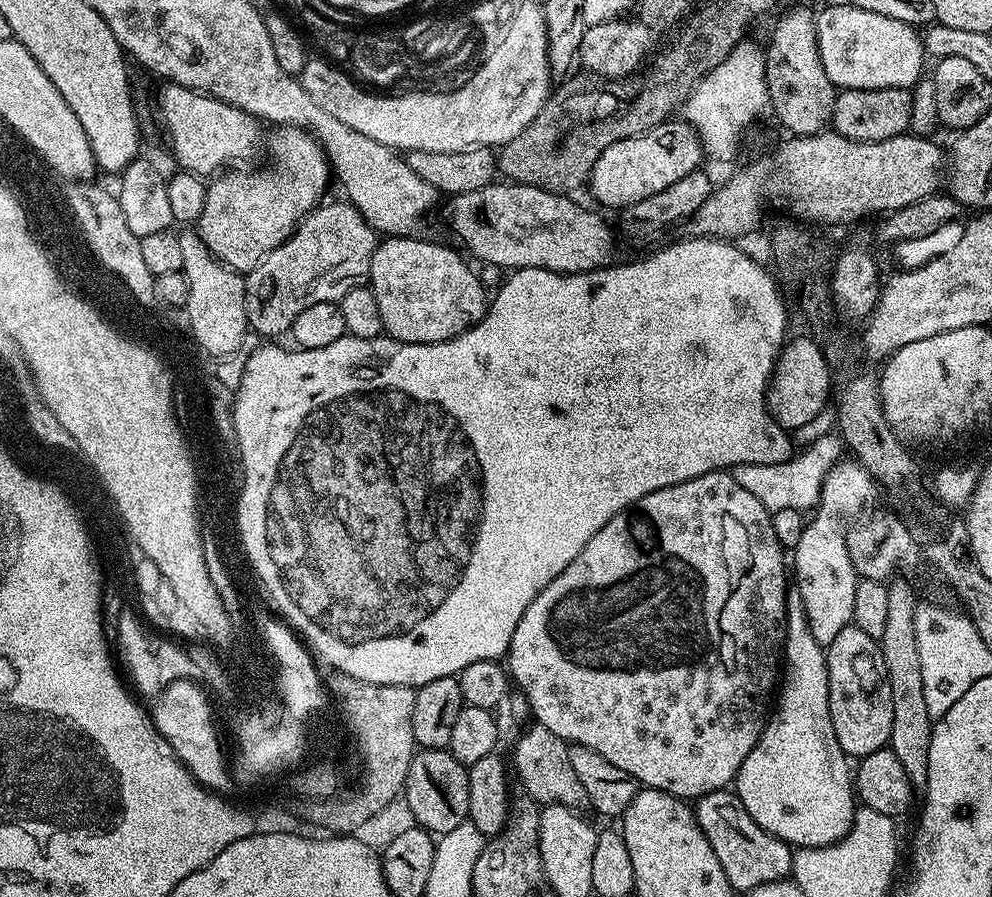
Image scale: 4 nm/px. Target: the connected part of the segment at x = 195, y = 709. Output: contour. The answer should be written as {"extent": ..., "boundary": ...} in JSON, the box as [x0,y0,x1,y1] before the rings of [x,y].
{"extent":[150,678,236,794],"boundary":[[[180,678],[170,682],[169,686],[150,696],[152,708],[150,715],[156,729],[170,743],[177,758],[183,762],[189,772],[209,791],[228,794],[236,782],[231,769],[220,750],[220,742],[212,720],[212,708],[207,696],[190,678]]]}

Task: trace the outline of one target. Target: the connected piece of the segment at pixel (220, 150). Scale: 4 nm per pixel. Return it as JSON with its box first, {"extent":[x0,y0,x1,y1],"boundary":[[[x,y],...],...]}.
{"extent":[156,82,262,178],"boundary":[[[168,82],[163,87],[156,104],[160,107],[160,120],[164,123],[168,144],[180,163],[177,165],[183,171],[208,178],[217,170],[243,165],[240,164],[243,160],[251,158],[252,144],[258,143],[259,140],[261,143],[262,140],[262,124],[255,116],[204,92],[190,90],[186,86]]]}

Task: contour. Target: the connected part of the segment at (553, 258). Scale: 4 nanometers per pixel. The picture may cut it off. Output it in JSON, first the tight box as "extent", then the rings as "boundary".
{"extent":[444,182,616,272],"boundary":[[[493,182],[482,186],[478,190],[466,190],[457,196],[448,196],[446,202],[448,205],[444,208],[444,220],[448,223],[448,228],[464,243],[463,251],[465,253],[473,252],[478,259],[484,264],[493,264],[496,268],[508,268],[507,270],[515,270],[517,268],[545,268],[551,272],[593,272],[595,268],[606,268],[613,263],[612,255],[616,252],[616,240],[612,237],[612,228],[599,216],[599,211],[591,212],[588,208],[583,208],[580,204],[575,204],[573,197],[568,194],[559,192],[547,192],[538,186],[530,186],[529,184],[517,184],[515,182]]]}

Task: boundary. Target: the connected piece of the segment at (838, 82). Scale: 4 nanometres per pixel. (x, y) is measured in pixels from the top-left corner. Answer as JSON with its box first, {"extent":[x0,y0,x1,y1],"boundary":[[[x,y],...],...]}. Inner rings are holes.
{"extent":[815,2,926,90],"boundary":[[[850,2],[832,4],[815,13],[816,41],[822,70],[837,89],[878,90],[879,88],[907,88],[920,80],[926,53],[921,33],[913,25],[873,14]]]}

